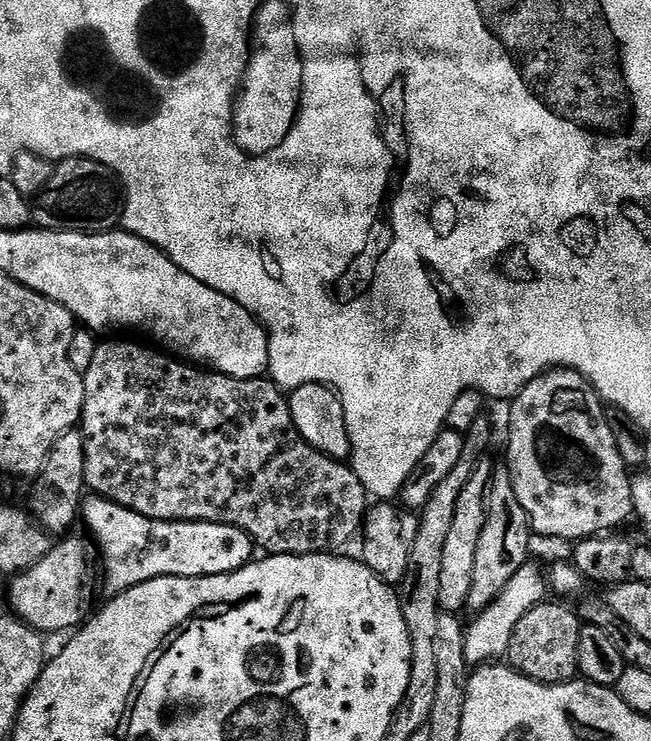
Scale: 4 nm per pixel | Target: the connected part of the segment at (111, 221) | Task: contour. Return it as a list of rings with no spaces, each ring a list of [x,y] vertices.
[[[73,158],[53,167],[50,182],[31,205],[32,220],[49,232],[111,232],[124,215],[124,190],[115,172],[93,160]]]

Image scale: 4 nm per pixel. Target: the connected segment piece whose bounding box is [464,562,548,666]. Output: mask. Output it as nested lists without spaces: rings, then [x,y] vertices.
[[[532,562],[524,564],[507,583],[502,594],[486,610],[477,613],[472,618],[472,624],[470,622],[467,625],[464,649],[466,662],[470,666],[480,666],[485,662],[496,662],[507,657],[514,627],[522,620],[524,613],[528,613],[534,606],[545,601],[544,594],[548,592],[547,581],[543,571],[540,572],[534,564]]]

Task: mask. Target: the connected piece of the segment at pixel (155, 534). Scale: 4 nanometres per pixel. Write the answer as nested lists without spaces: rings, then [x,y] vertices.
[[[89,495],[82,504],[82,524],[92,531],[96,544],[100,547],[100,560],[104,563],[104,588],[109,597],[130,590],[147,580],[159,576],[217,576],[238,570],[249,563],[254,556],[252,540],[240,528],[229,524],[210,522],[186,522],[185,520],[155,520],[128,508],[118,506],[105,496]]]

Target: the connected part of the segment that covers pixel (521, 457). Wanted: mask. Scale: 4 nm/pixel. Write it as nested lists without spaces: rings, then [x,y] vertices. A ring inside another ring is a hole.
[[[557,368],[549,370],[542,376],[531,380],[526,387],[511,401],[512,413],[508,416],[508,461],[506,467],[510,478],[514,482],[514,494],[518,494],[518,502],[522,502],[522,510],[526,510],[533,533],[537,537],[553,536],[556,540],[585,540],[587,536],[599,536],[611,533],[619,524],[624,524],[633,515],[630,486],[632,476],[627,464],[622,462],[622,454],[618,454],[618,445],[614,443],[614,434],[610,434],[610,426],[604,417],[605,405],[600,395],[592,389],[592,383],[582,374],[572,371],[571,368]]]

